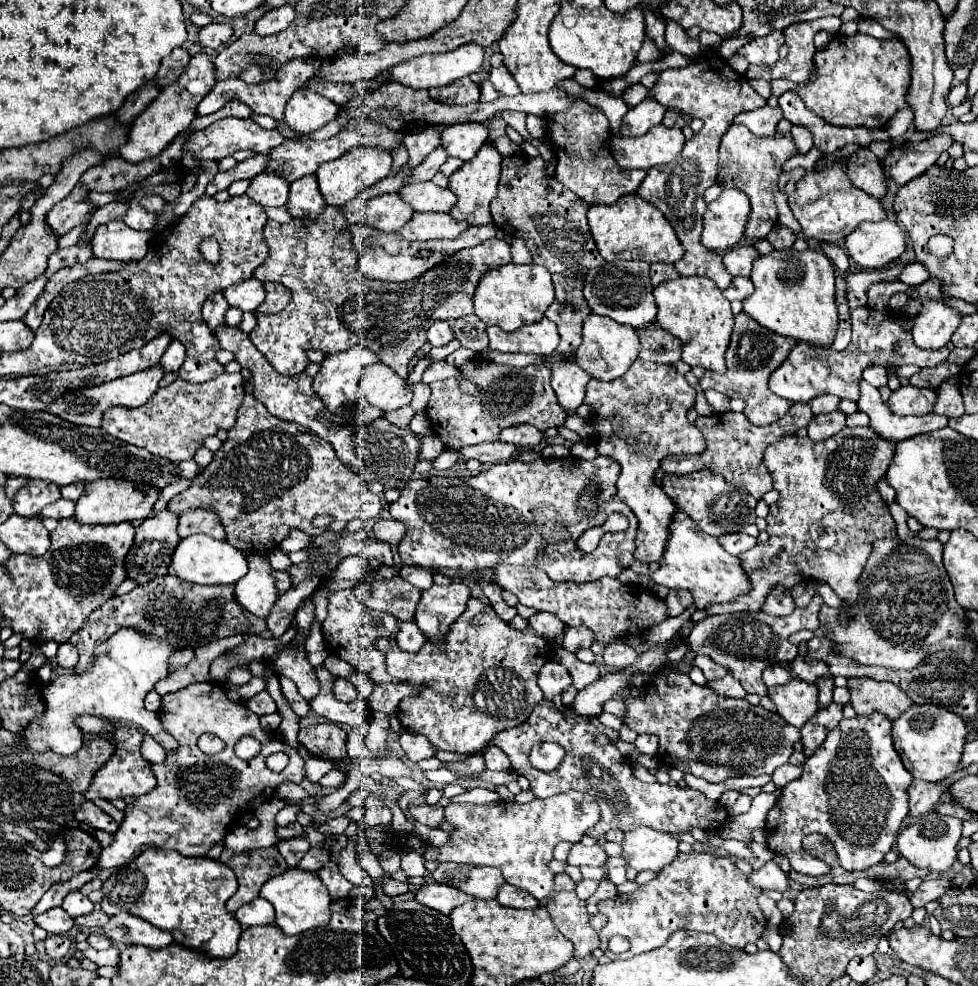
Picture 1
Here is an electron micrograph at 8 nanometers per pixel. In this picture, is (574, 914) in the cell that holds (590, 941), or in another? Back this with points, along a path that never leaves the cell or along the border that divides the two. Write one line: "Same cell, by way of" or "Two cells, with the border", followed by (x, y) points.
Same cell, by way of (578, 928)

